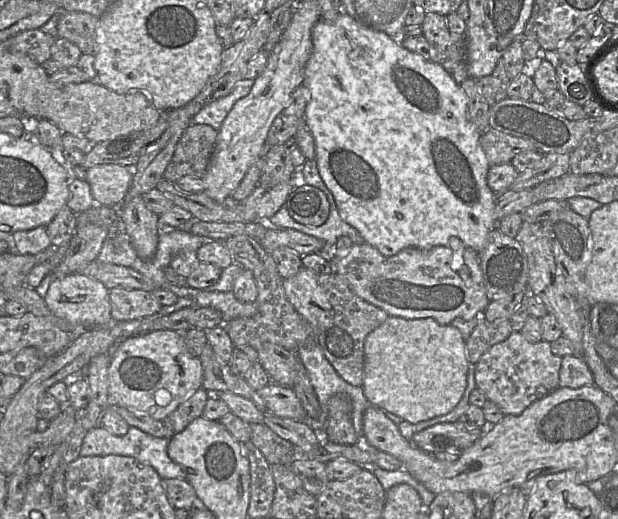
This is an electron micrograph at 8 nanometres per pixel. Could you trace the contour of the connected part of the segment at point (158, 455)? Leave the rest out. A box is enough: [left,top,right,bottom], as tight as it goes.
[79,424,185,479]

